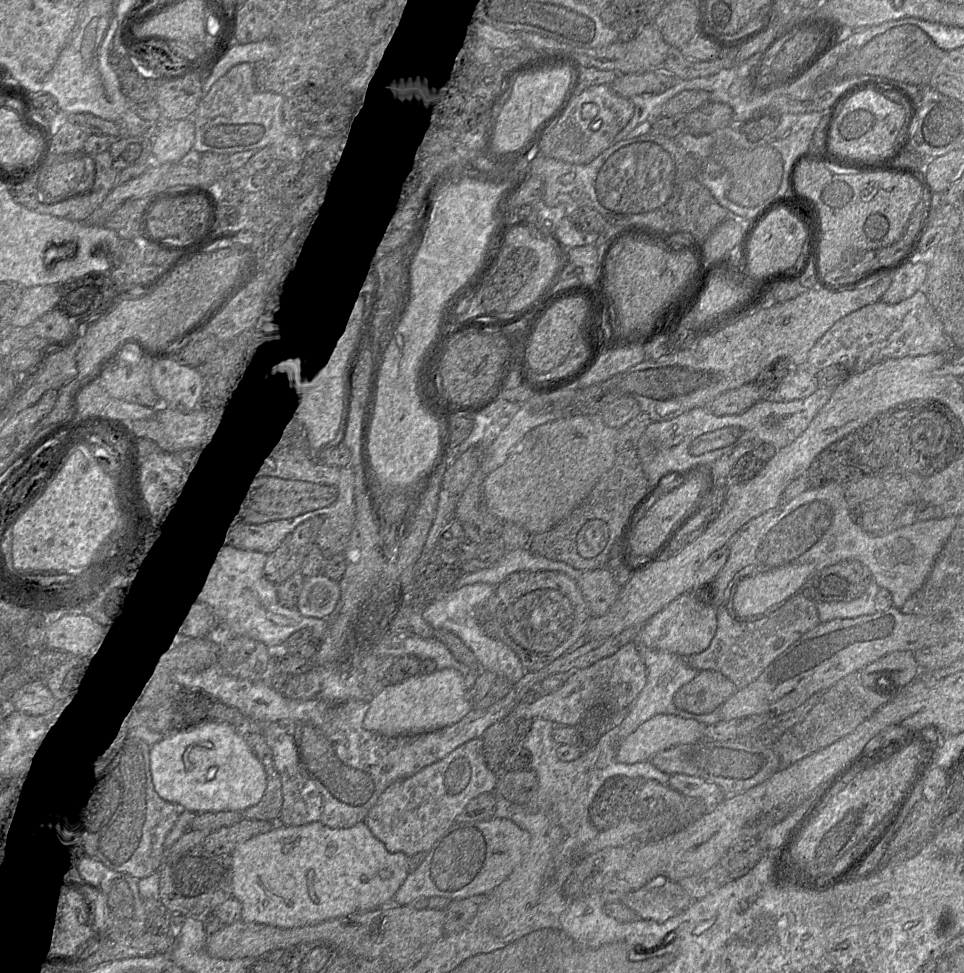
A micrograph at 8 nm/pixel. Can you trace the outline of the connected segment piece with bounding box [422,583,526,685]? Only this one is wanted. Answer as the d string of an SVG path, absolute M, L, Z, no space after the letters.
M486 583L466 585L452 590L445 597L423 609L422 617L432 628L444 629L457 635L475 655L480 670L488 670L497 676L504 676L513 685L523 677L526 670L510 647L500 640L487 636L477 622L477 608L491 596L493 591L494 586Z

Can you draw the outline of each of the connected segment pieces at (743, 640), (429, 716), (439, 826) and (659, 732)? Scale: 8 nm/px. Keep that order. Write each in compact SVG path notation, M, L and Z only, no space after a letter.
M801 594L794 595L771 615L753 622L735 620L726 608L717 607L717 621L716 635L708 649L686 660L697 671L721 673L734 683L736 689L753 682L776 657L821 623L816 602Z
M445 668L430 674L418 673L385 687L370 702L363 727L385 736L418 735L450 726L471 709L464 689L464 676L456 669Z
M482 737L473 738L441 760L391 784L364 822L390 852L402 852L409 857L430 851L473 798L485 792L493 793L497 780L498 776L486 765Z
M657 714L639 725L634 732L620 742L615 752L615 759L623 764L649 761L654 754L669 747L700 741L703 739L705 727L704 724L695 720L670 714Z

